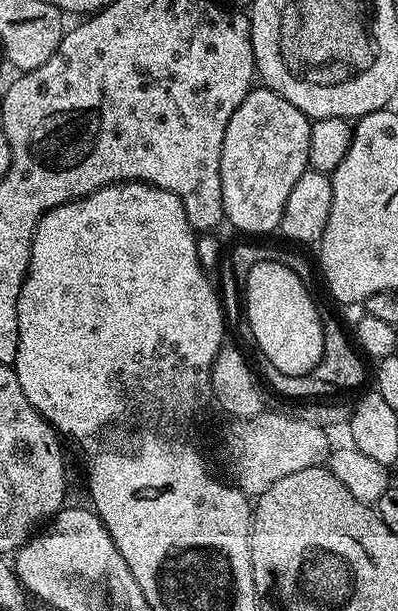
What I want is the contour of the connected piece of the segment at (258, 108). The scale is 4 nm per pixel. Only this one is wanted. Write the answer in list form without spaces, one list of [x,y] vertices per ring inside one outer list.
[[[265,87],[251,88],[249,95],[232,111],[228,131],[220,151],[222,212],[242,233],[270,233],[279,228],[284,203],[296,179],[308,168],[308,135],[311,118],[306,117],[288,99]]]

